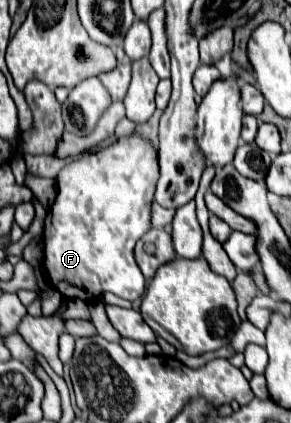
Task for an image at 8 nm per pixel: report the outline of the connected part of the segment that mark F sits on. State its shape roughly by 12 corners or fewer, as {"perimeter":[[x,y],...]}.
{"perimeter":[[138,132],[60,170],[42,268],[66,300],[142,298],[158,152]]}

